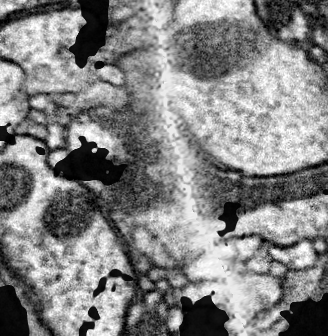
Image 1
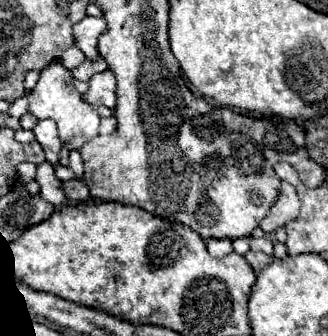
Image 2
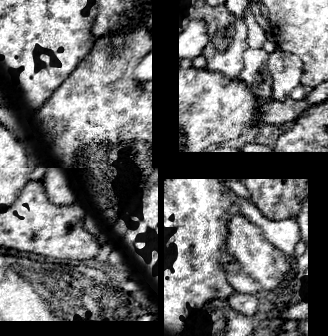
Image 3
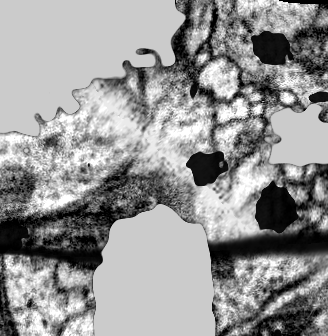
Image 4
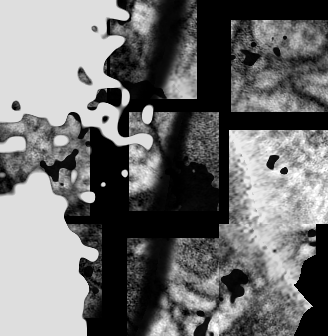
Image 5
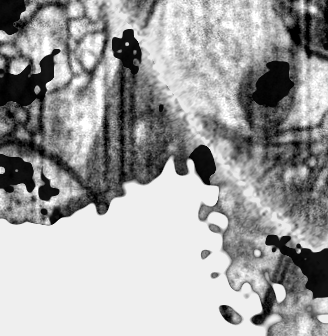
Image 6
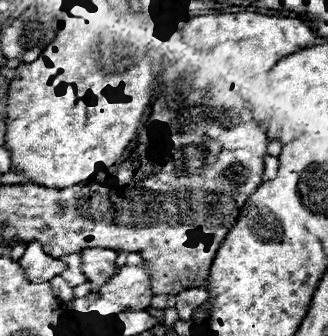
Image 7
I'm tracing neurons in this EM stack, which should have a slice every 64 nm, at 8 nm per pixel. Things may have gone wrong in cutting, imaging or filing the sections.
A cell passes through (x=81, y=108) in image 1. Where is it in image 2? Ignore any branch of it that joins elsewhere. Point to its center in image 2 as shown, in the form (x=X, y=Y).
(x=287, y=205)

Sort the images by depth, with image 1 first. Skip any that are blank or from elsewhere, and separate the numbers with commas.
1, 6, 2, 7, 4, 3, 5

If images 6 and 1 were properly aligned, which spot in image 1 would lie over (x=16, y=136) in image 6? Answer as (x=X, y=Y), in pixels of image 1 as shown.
(x=142, y=289)

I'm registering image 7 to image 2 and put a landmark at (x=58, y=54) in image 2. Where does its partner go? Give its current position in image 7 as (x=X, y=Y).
(x=54, y=299)

